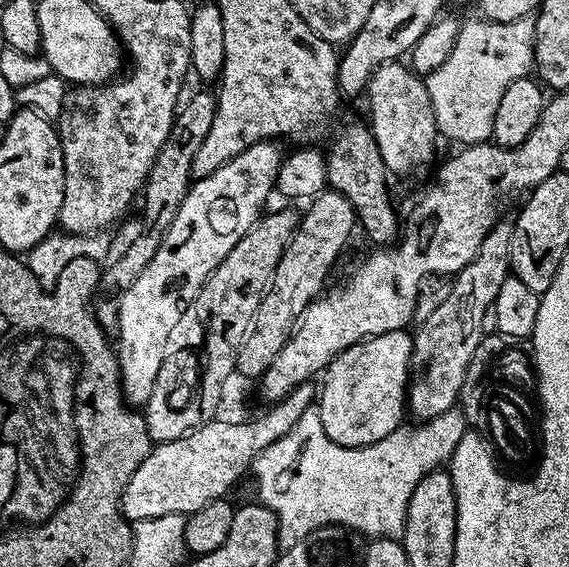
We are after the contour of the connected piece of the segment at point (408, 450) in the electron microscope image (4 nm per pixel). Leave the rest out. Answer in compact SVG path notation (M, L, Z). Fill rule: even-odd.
M452 409L441 413L436 419L415 425L419 427L407 426L400 426L392 435L376 443L364 447L346 447L337 445L327 436L318 410L301 413L301 419L293 425L293 429L289 429L289 433L285 433L285 437L273 441L273 445L255 458L253 476L259 482L259 491L264 495L262 498L266 506L284 516L295 514L299 522L293 533L295 539L313 533L316 527L346 527L363 537L402 540L413 489L417 489L428 473L450 460L453 449L457 449L457 441L461 441L469 429L469 420L463 416L462 410Z

